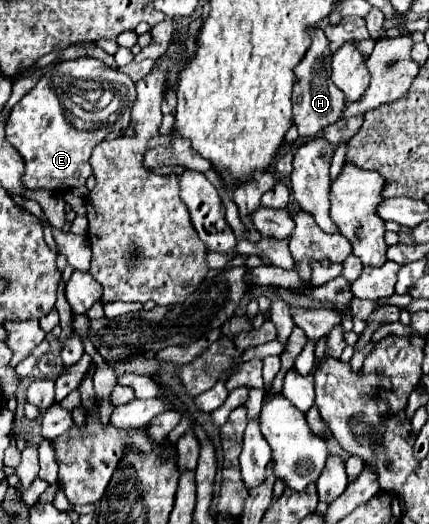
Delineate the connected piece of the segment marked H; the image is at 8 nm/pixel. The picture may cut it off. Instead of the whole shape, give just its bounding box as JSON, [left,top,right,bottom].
[293,27,345,139]

